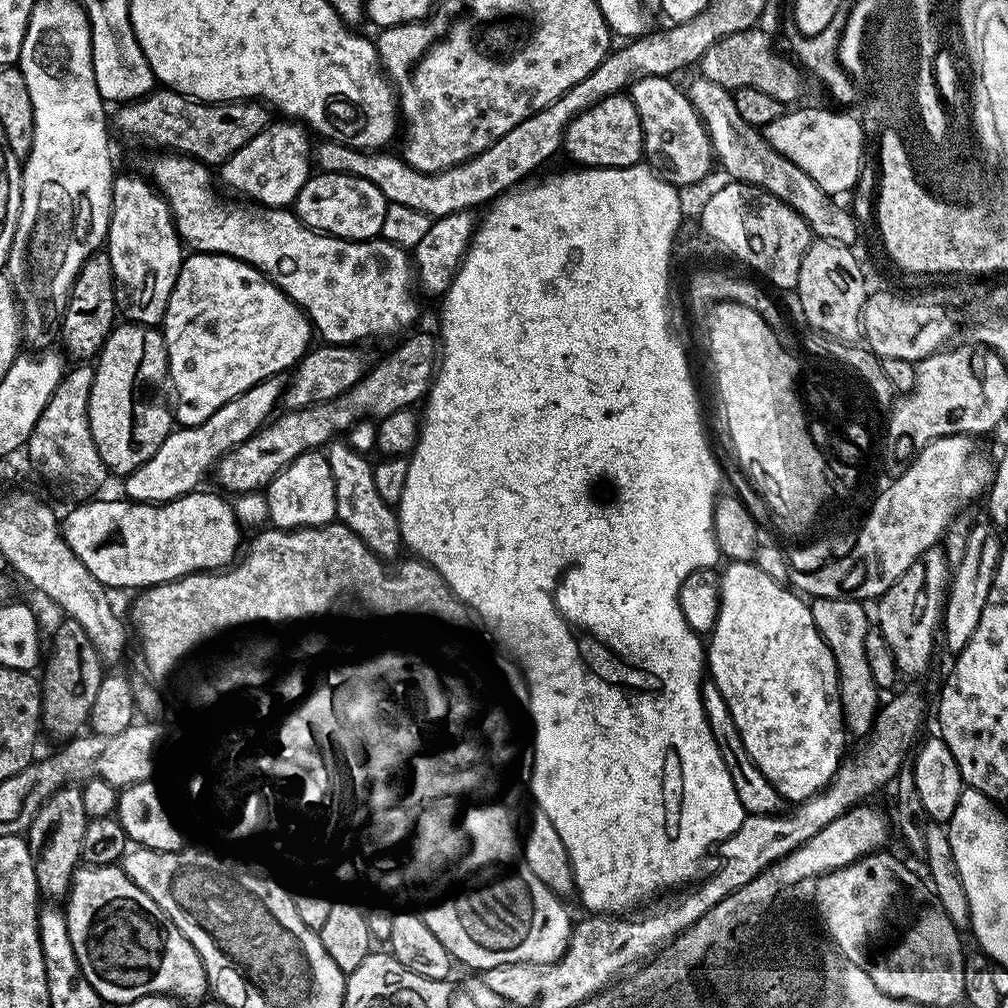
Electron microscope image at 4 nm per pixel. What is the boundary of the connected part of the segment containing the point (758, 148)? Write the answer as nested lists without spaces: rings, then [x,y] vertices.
[[[696,78],[692,85],[686,88],[688,97],[692,100],[694,110],[704,120],[708,128],[708,137],[712,140],[712,150],[715,159],[724,167],[729,181],[741,184],[753,184],[762,190],[774,194],[782,202],[789,204],[794,211],[808,223],[808,227],[822,240],[835,240],[837,244],[855,245],[856,227],[858,221],[847,207],[839,208],[833,197],[802,170],[802,166],[794,166],[790,158],[778,154],[774,146],[764,139],[764,133],[750,122],[745,122],[734,106],[734,98],[729,89],[718,86],[703,78]]]

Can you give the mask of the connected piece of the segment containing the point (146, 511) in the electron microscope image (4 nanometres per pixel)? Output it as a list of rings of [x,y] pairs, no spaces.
[[[204,491],[188,492],[165,504],[138,504],[127,498],[85,499],[69,510],[68,517],[63,517],[64,540],[74,550],[78,562],[109,590],[143,590],[189,576],[191,572],[223,569],[241,551],[242,525],[227,499]]]

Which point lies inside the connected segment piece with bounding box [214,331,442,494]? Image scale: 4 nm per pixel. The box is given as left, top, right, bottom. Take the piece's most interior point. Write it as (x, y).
(402, 380)

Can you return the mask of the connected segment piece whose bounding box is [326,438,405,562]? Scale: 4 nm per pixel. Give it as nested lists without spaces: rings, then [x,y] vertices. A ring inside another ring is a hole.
[[[336,438],[327,445],[326,455],[330,462],[330,474],[334,474],[334,498],[336,499],[336,520],[347,526],[350,530],[354,530],[354,534],[358,534],[358,538],[362,538],[362,542],[366,542],[367,546],[376,556],[385,562],[392,562],[401,555],[402,549],[405,547],[404,536],[400,533],[400,518],[397,509],[393,505],[382,502],[382,494],[378,494],[377,487],[374,486],[374,464],[363,452],[356,452],[348,445],[347,439]]]

